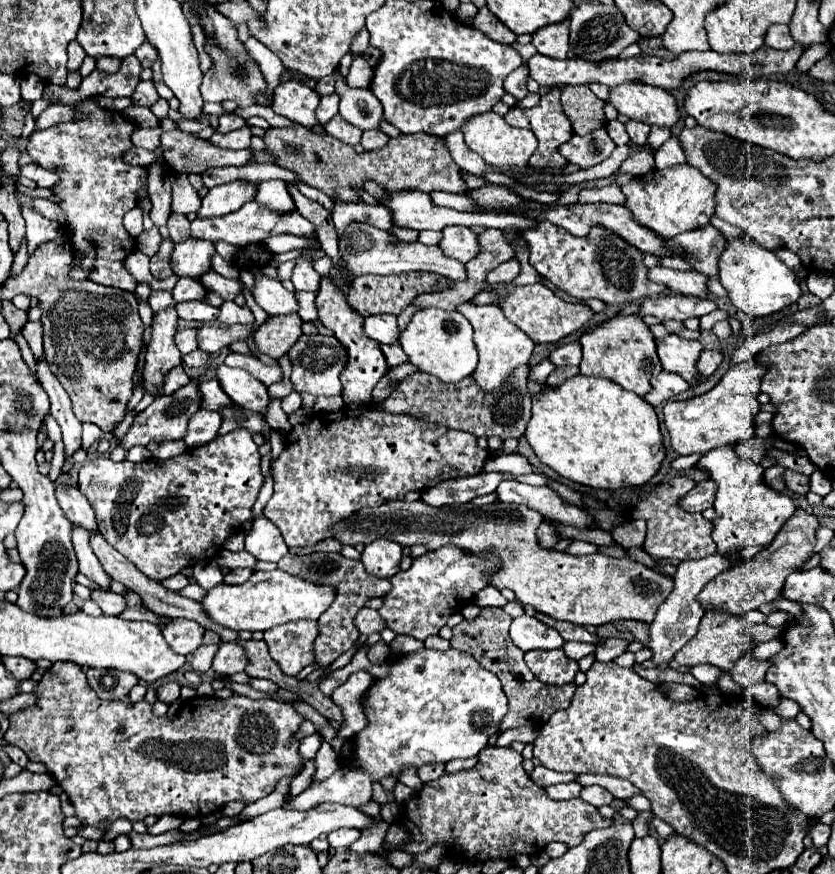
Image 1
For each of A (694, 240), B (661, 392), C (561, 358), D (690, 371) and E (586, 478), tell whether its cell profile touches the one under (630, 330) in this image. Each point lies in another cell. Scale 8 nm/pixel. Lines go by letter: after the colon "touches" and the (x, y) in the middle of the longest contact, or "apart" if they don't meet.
A: apart
B: touches (651, 383)
C: touches (581, 352)
D: touches (658, 355)
E: touches (612, 382)

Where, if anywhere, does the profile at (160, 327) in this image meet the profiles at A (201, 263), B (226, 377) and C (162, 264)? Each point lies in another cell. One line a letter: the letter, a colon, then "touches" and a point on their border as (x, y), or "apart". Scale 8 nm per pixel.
A: apart
B: apart
C: apart

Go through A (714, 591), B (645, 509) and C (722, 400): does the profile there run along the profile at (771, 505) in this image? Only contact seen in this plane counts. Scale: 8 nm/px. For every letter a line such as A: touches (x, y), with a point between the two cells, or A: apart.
A: touches (781, 526)
B: touches (712, 537)
C: touches (720, 446)

